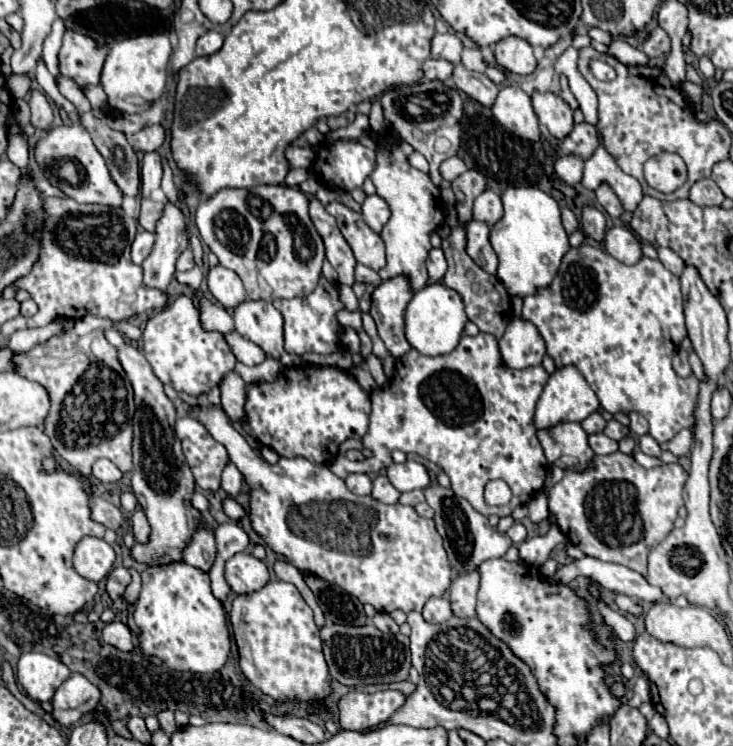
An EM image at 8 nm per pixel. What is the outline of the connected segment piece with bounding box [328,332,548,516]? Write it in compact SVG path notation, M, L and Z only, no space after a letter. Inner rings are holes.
M480 332L478 336L464 336L454 352L436 358L428 358L418 354L416 350L410 350L398 360L396 374L392 376L390 384L370 392L370 428L362 442L368 450L372 450L372 456L360 460L358 468L350 468L350 460L346 456L336 456L328 464L328 468L340 478L346 478L352 472L376 476L392 464L394 450L402 450L406 454L416 452L422 458L434 462L442 472L446 472L454 494L466 498L480 514L508 516L516 506L528 504L544 486L548 460L536 436L534 408L546 382L548 374L542 366L526 370L504 368L498 356L498 340L484 332ZM498 478L504 480L512 490L512 500L508 506L488 506L484 502L484 486L490 480Z

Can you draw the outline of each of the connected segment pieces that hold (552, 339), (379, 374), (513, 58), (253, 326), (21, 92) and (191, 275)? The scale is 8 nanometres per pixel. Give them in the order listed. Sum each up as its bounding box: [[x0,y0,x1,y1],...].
[[522,244,698,444],[365,354,386,386],[494,36,536,74],[234,300,284,360],[6,76,30,98],[175,266,203,288]]

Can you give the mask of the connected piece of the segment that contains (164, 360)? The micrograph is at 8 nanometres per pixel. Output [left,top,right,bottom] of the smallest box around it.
[142,294,236,396]

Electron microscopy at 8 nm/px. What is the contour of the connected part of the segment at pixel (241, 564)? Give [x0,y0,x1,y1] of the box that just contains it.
[226,552,268,594]

